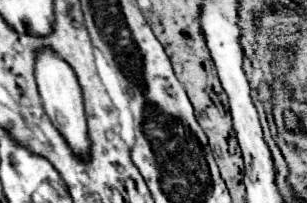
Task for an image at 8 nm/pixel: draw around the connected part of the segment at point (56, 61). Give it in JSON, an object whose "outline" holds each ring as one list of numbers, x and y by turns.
{"outline":[[40,48,38,50,36,66,34,68,36,68,34,74,36,74,36,82,38,82,38,92,40,92,40,98,42,98,46,114,50,116,52,124,62,132,62,136,66,138,70,148,80,158,86,160,88,158,90,140,88,140,88,132,86,132,86,116,84,116,84,106,82,106,82,90,80,90,80,84,76,80,74,70,52,48]]}

